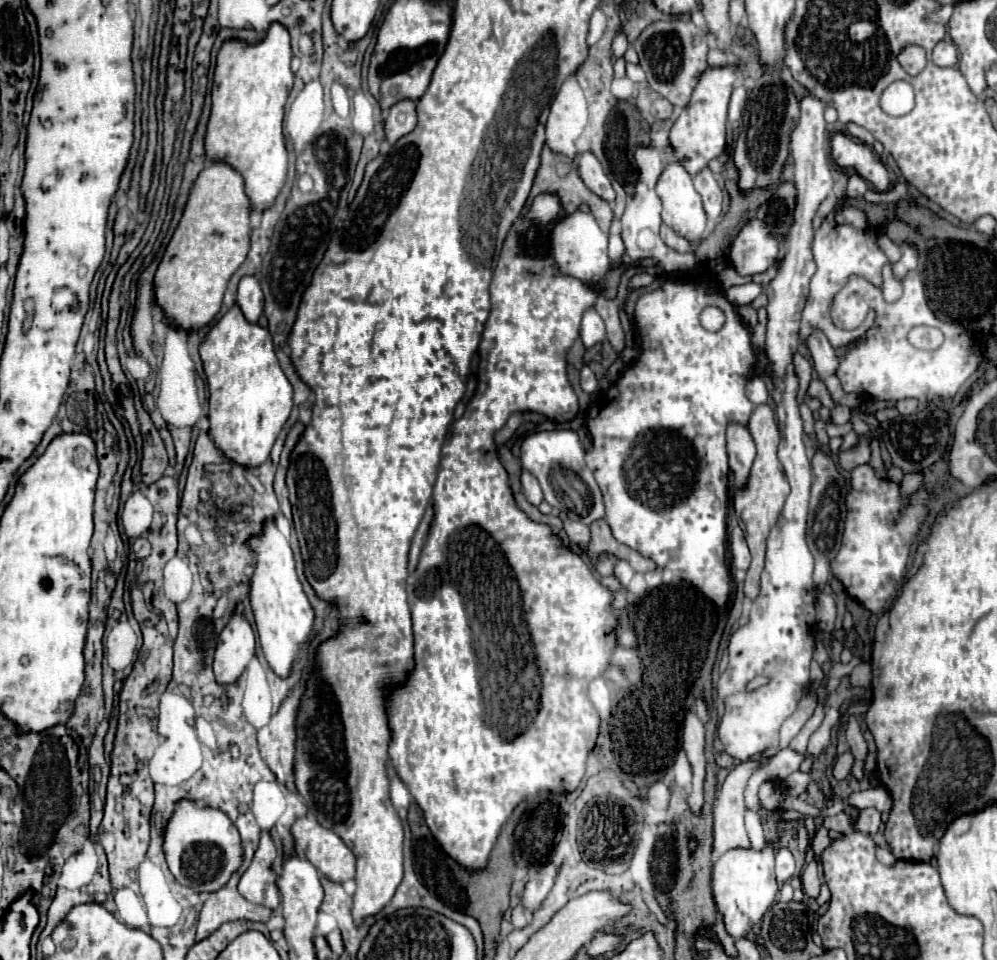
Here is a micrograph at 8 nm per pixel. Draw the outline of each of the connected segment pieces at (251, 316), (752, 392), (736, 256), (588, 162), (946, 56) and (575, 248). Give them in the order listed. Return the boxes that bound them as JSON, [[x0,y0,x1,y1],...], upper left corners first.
[[238,277,264,323],[746,377,768,405],[730,219,778,275],[578,153,614,201],[932,41,958,67],[550,211,608,285]]

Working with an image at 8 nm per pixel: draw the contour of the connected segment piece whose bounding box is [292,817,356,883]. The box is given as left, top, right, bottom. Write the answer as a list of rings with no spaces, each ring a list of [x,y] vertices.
[[[300,817],[292,825],[296,849],[330,881],[344,883],[354,879],[356,857],[346,843],[330,829],[324,829],[316,819]]]

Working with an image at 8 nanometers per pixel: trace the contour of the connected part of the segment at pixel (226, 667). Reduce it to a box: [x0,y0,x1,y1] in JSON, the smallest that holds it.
[214,615,256,685]

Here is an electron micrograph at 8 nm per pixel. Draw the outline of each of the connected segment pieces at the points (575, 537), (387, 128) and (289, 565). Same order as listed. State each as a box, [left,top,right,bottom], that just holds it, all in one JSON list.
[[564,519,590,547],[384,101,416,143],[246,514,314,677]]

